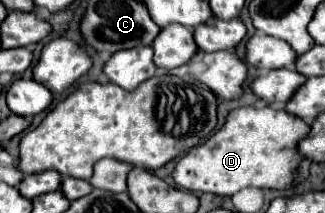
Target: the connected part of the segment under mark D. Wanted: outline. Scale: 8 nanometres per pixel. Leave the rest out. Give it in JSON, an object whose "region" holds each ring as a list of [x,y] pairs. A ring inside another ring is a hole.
{"region":[[[239,107],[233,109],[225,121],[225,125],[213,133],[203,145],[197,145],[189,149],[179,163],[175,165],[173,179],[179,187],[193,191],[193,193],[213,193],[221,197],[231,197],[239,189],[245,187],[259,187],[259,189],[289,189],[295,183],[297,169],[301,161],[305,159],[297,145],[301,139],[305,139],[309,133],[309,125],[287,111],[273,111],[271,107]]]}

